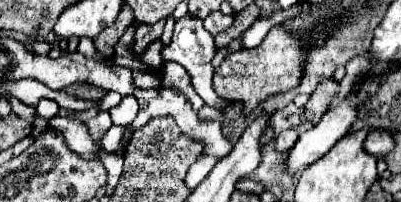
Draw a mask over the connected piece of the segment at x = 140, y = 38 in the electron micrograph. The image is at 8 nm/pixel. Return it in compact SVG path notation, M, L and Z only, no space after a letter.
M160 19L154 25L140 25L138 27L138 31L134 35L134 45L132 45L135 55L142 55L152 41L160 39L164 23L166 23L166 19Z

